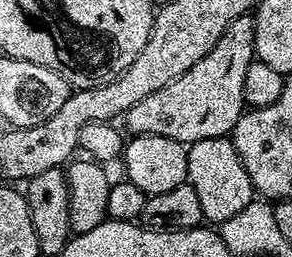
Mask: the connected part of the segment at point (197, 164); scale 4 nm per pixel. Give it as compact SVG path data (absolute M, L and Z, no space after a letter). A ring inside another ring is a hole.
M228 135L206 137L188 147L187 183L194 185L194 193L198 193L205 220L212 225L230 221L234 213L246 209L254 198L250 173L246 173L246 165L242 165L238 149Z

